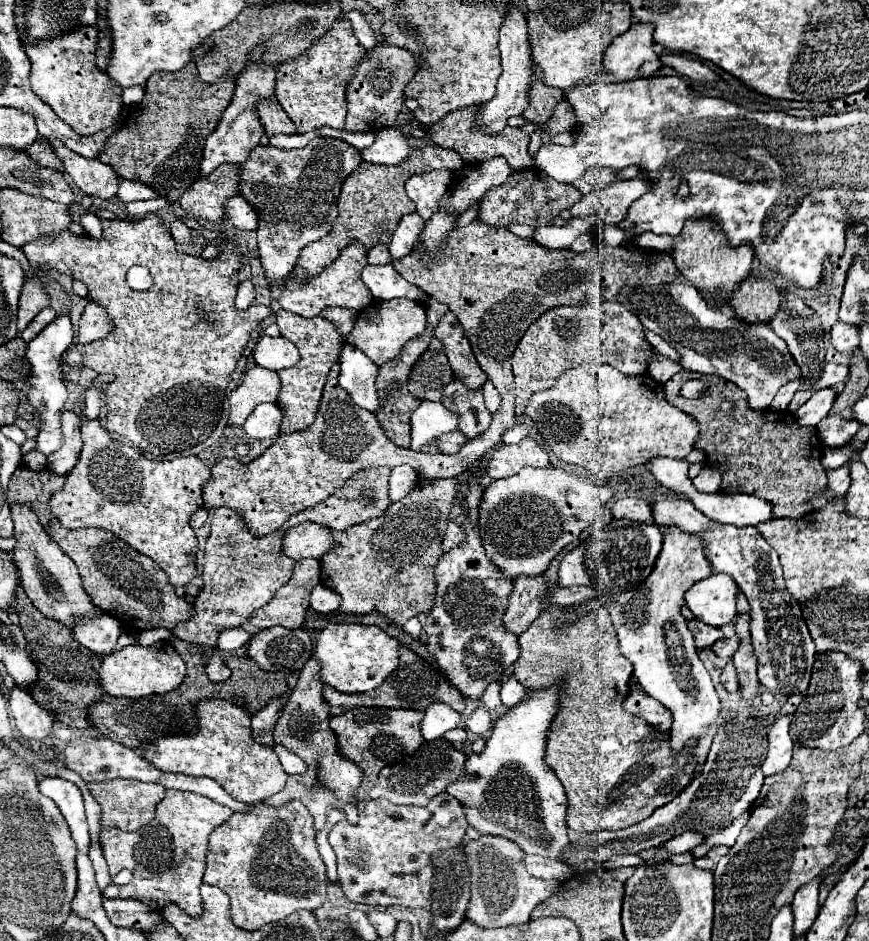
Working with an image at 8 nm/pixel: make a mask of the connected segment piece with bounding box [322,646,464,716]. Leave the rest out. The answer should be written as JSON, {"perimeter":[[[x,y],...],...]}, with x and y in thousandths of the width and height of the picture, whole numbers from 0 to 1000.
{"perimeter":[[[460,687],[460,706],[456,710],[453,716],[449,716],[449,721],[444,721],[444,725],[440,725],[433,733],[426,735],[417,735],[417,738],[394,738],[389,733],[384,733],[382,729],[373,727],[373,744],[380,750],[380,761],[389,761],[403,752],[410,750],[433,750],[433,752],[476,752],[476,755],[490,755],[495,748],[499,746],[511,746],[516,750],[522,750],[525,757],[534,755],[534,742],[532,738],[490,701],[486,701],[483,697],[479,697],[474,691]]]}

